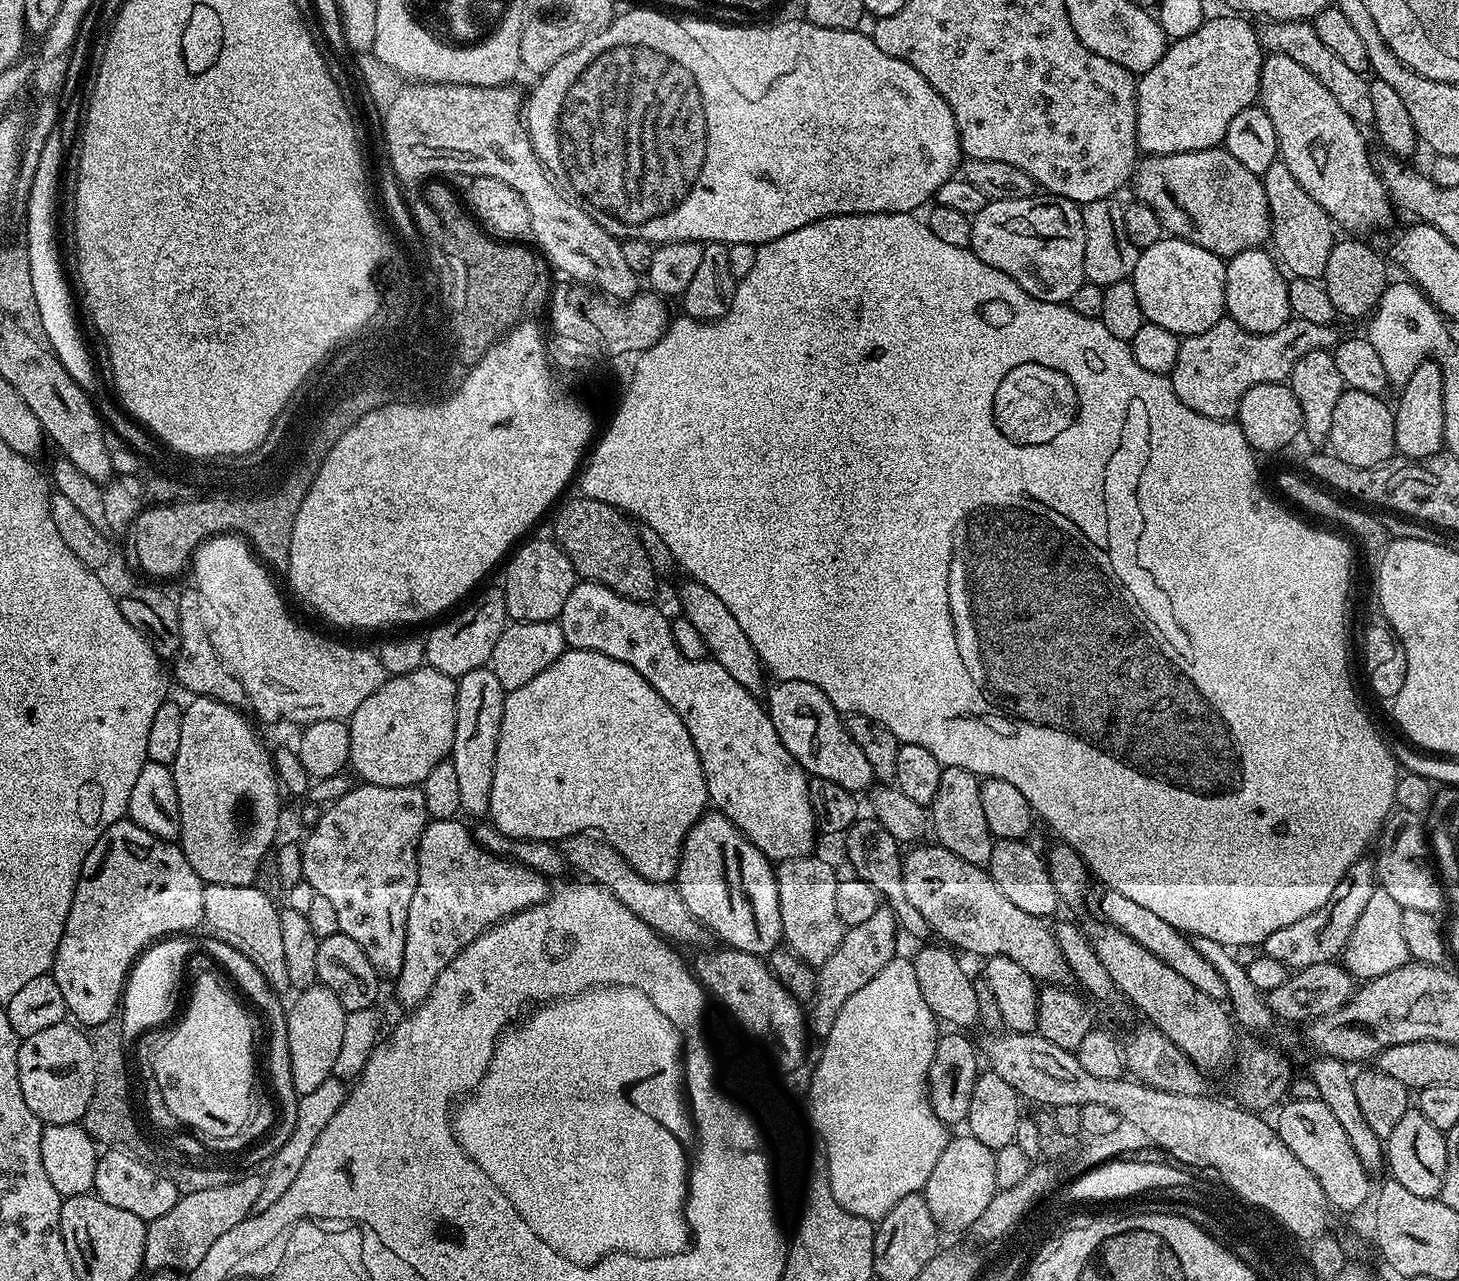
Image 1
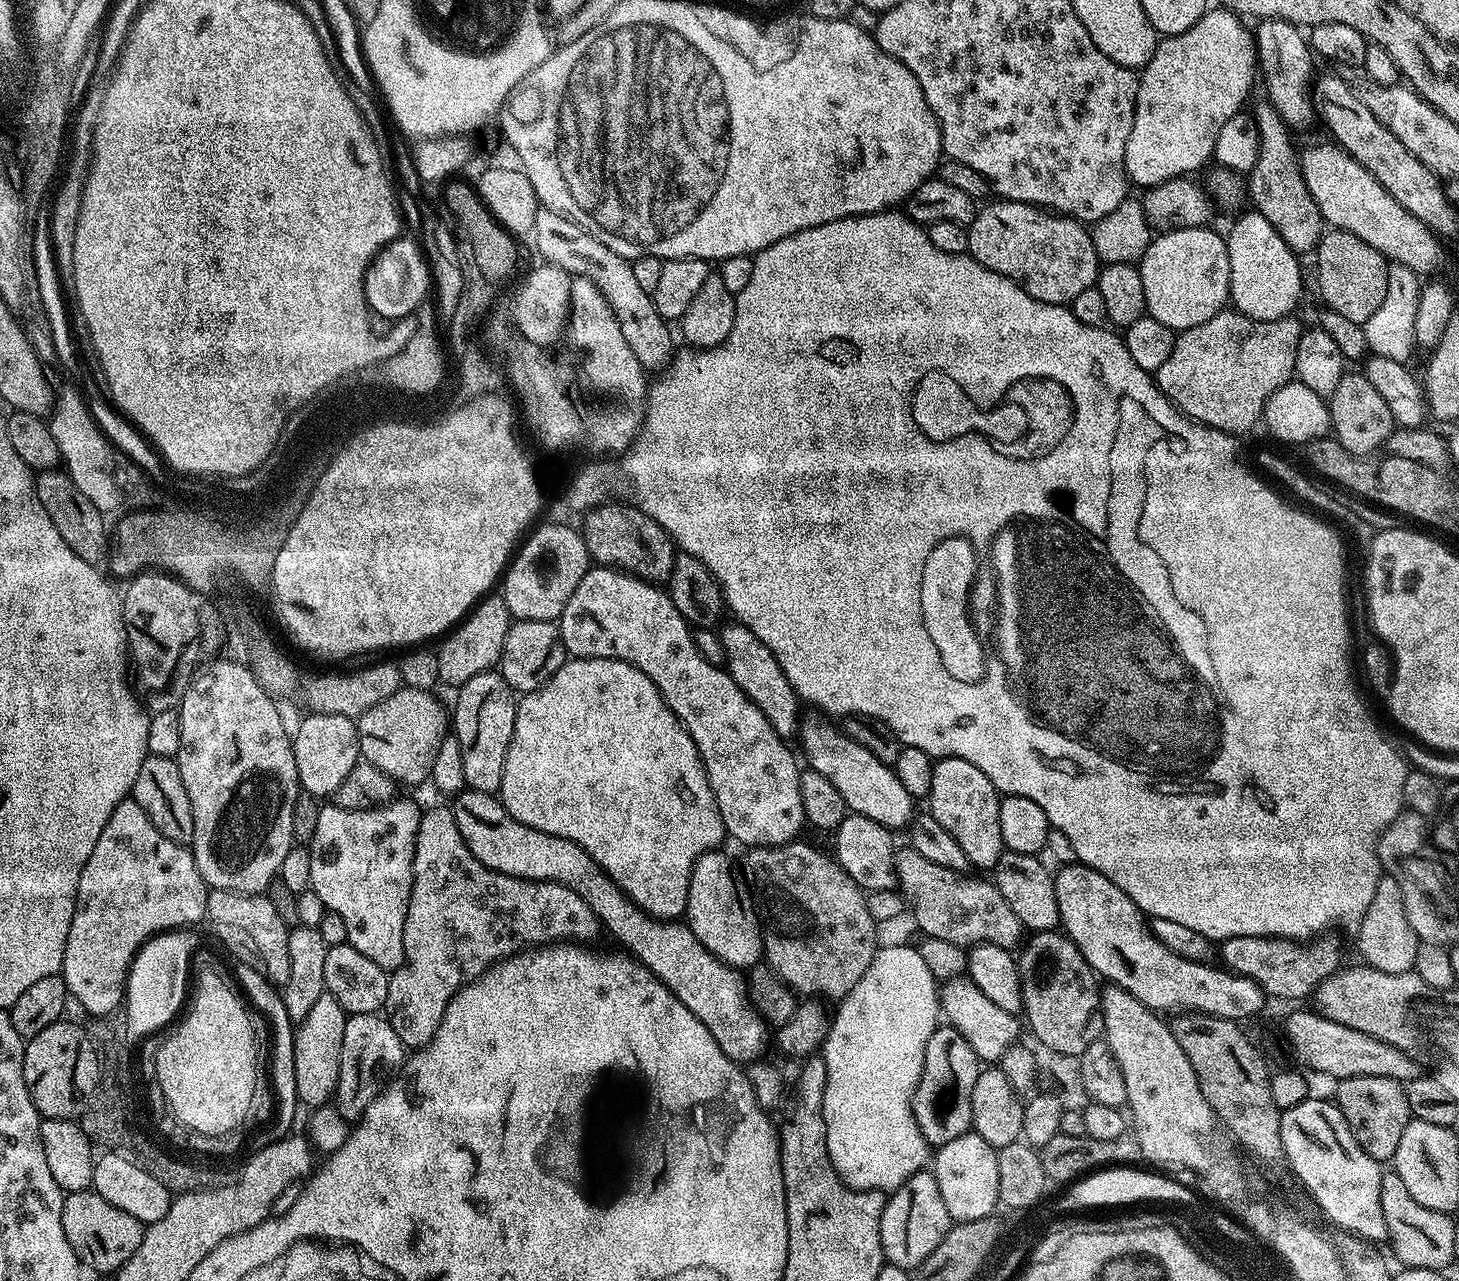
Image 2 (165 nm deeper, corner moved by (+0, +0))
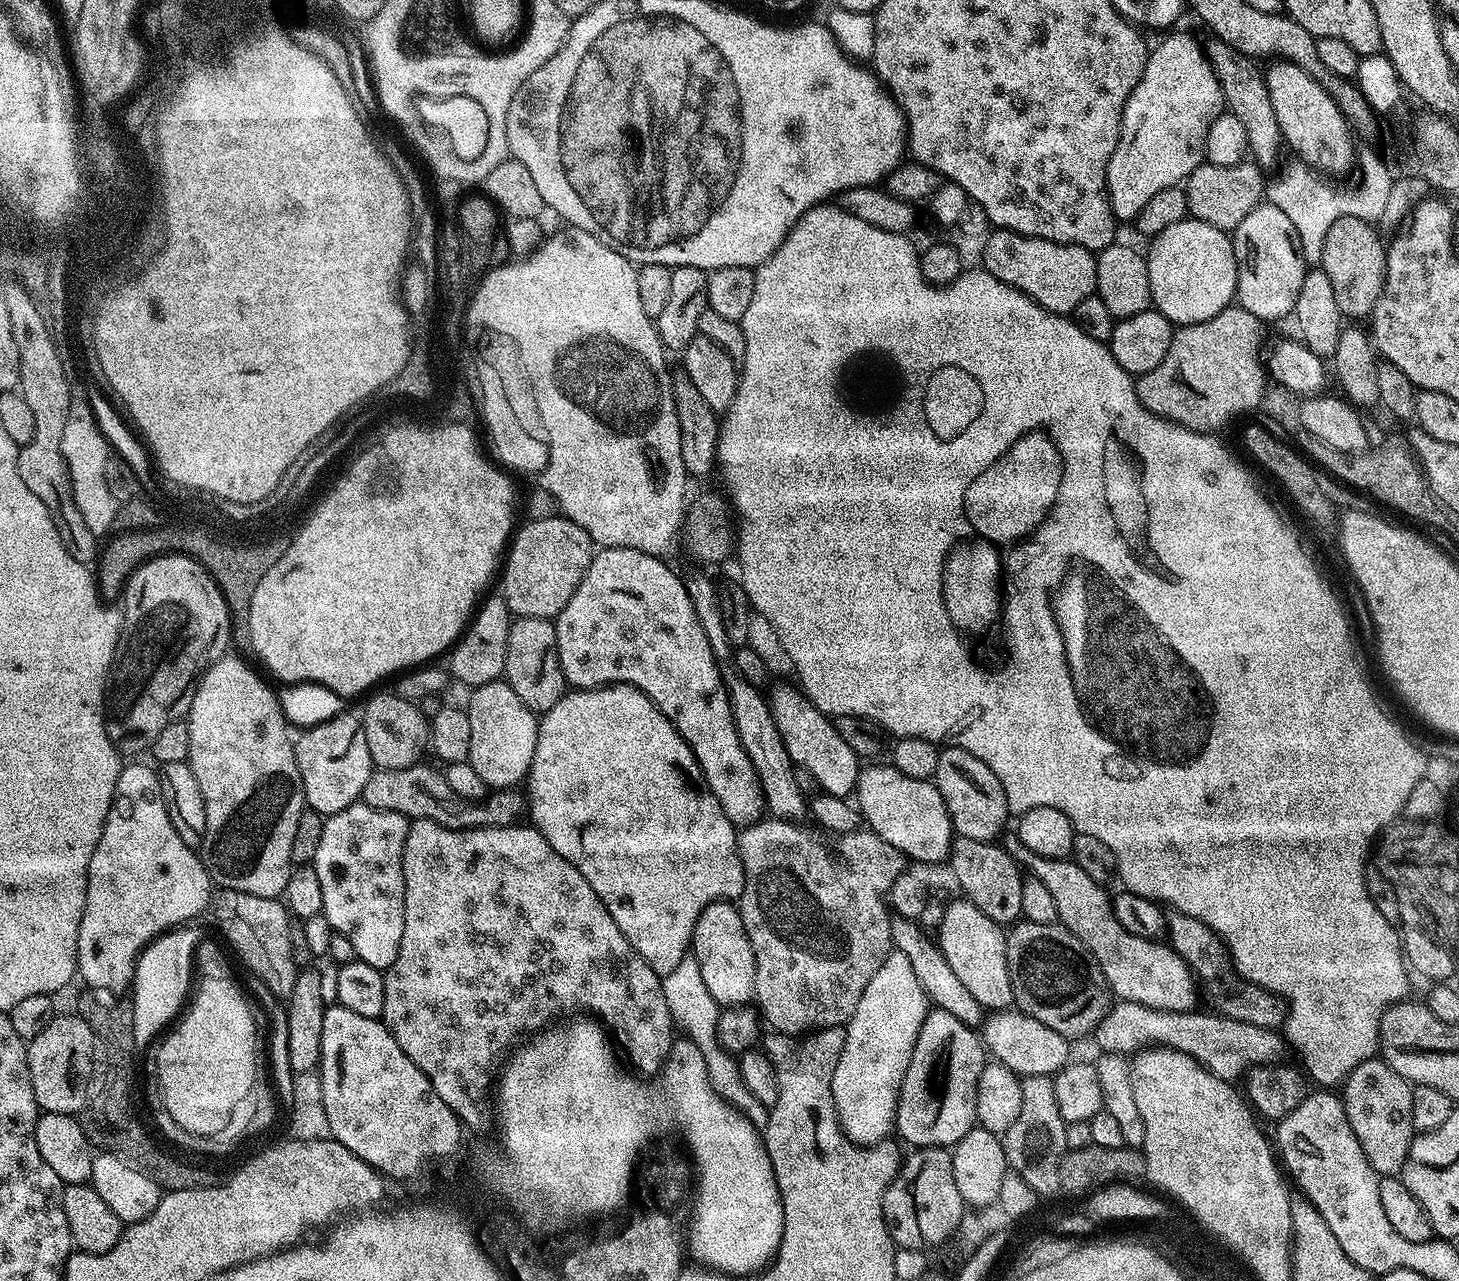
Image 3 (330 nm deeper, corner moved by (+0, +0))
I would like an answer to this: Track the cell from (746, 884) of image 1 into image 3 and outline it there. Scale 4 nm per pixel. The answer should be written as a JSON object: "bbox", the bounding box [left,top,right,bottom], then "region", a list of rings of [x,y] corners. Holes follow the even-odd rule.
{"bbox":[690,900,756,1006],"region":[[[716,900],[713,904],[708,904],[702,910],[702,914],[698,914],[690,952],[701,967],[706,989],[719,1006],[748,1004],[753,999],[754,974],[756,973],[754,950],[750,946],[746,926],[742,922],[735,903]]]}

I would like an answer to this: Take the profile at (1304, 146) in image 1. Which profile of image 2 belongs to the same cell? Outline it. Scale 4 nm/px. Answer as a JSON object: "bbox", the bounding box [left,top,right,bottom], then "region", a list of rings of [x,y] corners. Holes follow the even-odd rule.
{"bbox":[1254,18,1314,126],"region":[[[1264,18],[1254,28],[1258,72],[1264,76],[1264,84],[1268,87],[1267,103],[1273,104],[1278,114],[1290,126],[1297,126],[1303,120],[1313,119],[1314,109],[1310,95],[1310,83],[1314,74],[1312,60],[1314,53],[1299,27],[1288,20]]]}

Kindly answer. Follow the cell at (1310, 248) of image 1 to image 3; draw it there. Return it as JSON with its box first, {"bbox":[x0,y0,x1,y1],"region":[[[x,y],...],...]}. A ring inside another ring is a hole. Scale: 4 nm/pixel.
{"bbox":[1206,38,1285,170],"region":[[[1215,38],[1209,41],[1206,44],[1208,60],[1211,61],[1214,74],[1220,83],[1224,107],[1235,114],[1238,122],[1242,122],[1242,127],[1246,129],[1248,156],[1257,168],[1269,170],[1268,168],[1279,162],[1280,148],[1283,149],[1285,143],[1282,130],[1278,126],[1278,117],[1274,115],[1274,105],[1270,102],[1270,90],[1266,90],[1265,69],[1259,68],[1256,65],[1259,63],[1253,57],[1234,50],[1234,46]]]}

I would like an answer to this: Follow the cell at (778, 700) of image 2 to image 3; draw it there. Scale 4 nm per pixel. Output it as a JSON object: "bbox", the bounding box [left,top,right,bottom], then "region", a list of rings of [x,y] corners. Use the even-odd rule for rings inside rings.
{"bbox":[766,683,862,797],"region":[[[795,683],[792,684],[780,684],[766,696],[774,726],[778,728],[778,734],[786,746],[786,754],[790,754],[793,765],[799,771],[816,780],[816,787],[821,793],[851,797],[856,791],[856,779],[862,767],[861,757],[846,746],[835,723],[817,710]]]}

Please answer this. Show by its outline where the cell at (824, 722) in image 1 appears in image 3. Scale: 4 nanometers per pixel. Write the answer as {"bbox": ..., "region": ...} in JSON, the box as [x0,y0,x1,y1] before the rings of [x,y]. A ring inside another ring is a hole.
{"bbox":[854,762,954,864],"region":[[[888,762],[869,764],[872,764],[869,768],[868,765],[861,767],[854,793],[863,823],[900,850],[909,861],[917,860],[920,864],[947,861],[952,851],[954,833],[946,802],[942,802],[942,794],[935,783],[932,780],[906,778],[906,774]]]}

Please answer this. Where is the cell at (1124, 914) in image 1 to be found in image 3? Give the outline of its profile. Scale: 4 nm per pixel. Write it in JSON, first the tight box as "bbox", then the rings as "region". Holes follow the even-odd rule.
{"bbox":[1006,838,1200,1013],"region":[[[1015,838],[1009,840],[1010,842],[1007,841],[1006,844],[1008,851],[1031,875],[1037,876],[1045,884],[1046,890],[1050,890],[1050,894],[1054,898],[1054,906],[1058,906],[1057,921],[1075,934],[1078,942],[1082,942],[1082,946],[1086,946],[1086,950],[1092,952],[1092,956],[1098,962],[1098,966],[1108,982],[1109,991],[1119,1001],[1137,1002],[1139,1005],[1144,1005],[1150,1009],[1172,1013],[1190,1012],[1197,1007],[1198,994],[1200,995],[1198,984],[1192,975],[1192,969],[1185,960],[1169,945],[1161,941],[1148,940],[1130,934],[1117,920],[1115,905],[1110,892],[1108,896],[1107,890],[1082,865],[1075,864],[1075,859],[1072,858],[1047,860],[1034,855],[1030,850],[1026,850],[1026,846],[1022,846],[1020,840]]]}

